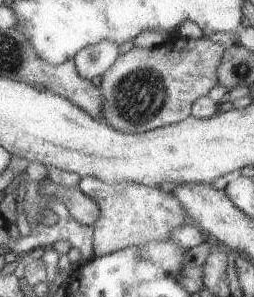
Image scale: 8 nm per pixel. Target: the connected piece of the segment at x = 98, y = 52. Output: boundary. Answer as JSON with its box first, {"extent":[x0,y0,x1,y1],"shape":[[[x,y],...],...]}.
{"extent":[73,42,120,80],"shape":[[[103,42],[85,47],[75,55],[73,62],[80,76],[90,80],[100,77],[118,59],[120,48],[117,43]]]}

